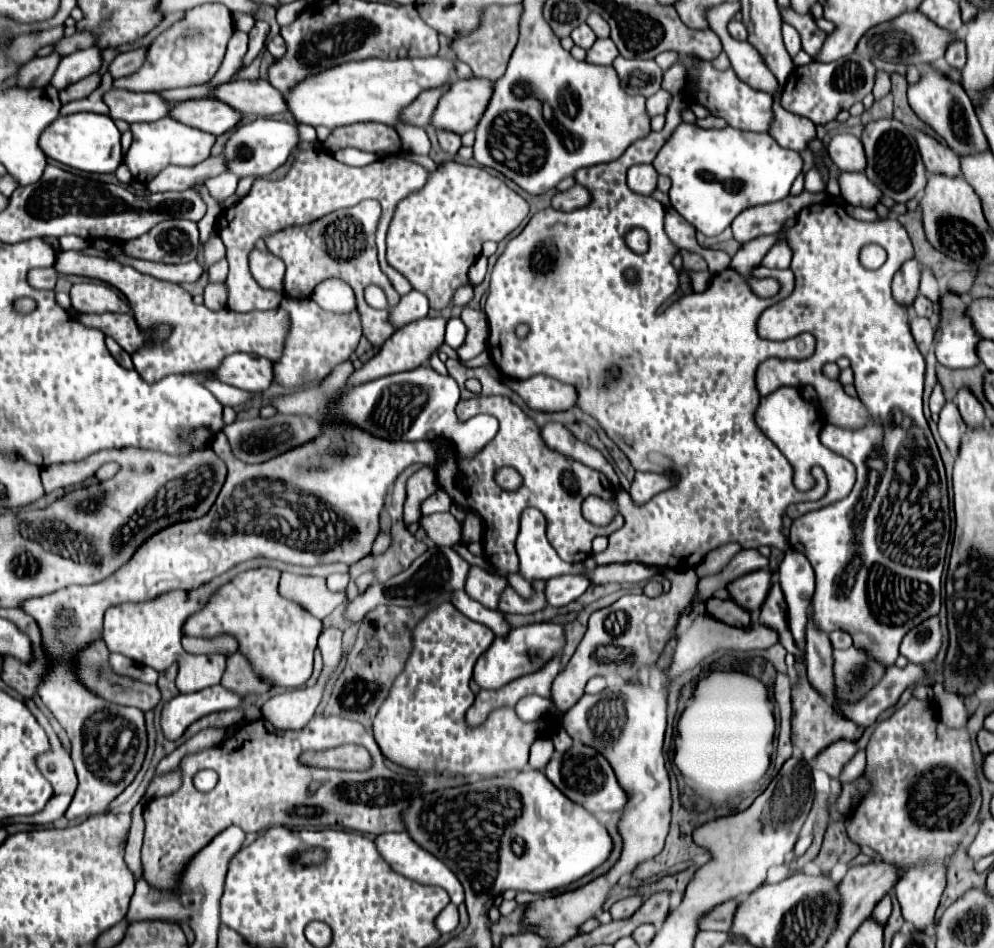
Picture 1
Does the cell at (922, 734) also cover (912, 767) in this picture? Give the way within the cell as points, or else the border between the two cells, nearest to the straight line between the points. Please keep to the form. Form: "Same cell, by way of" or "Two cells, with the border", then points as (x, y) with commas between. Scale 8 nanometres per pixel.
Same cell, by way of (931, 754)

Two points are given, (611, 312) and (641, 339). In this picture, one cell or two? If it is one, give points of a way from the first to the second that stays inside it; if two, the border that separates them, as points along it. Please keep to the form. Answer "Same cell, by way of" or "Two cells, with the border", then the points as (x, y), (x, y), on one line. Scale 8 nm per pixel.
Same cell, by way of (632, 332)

